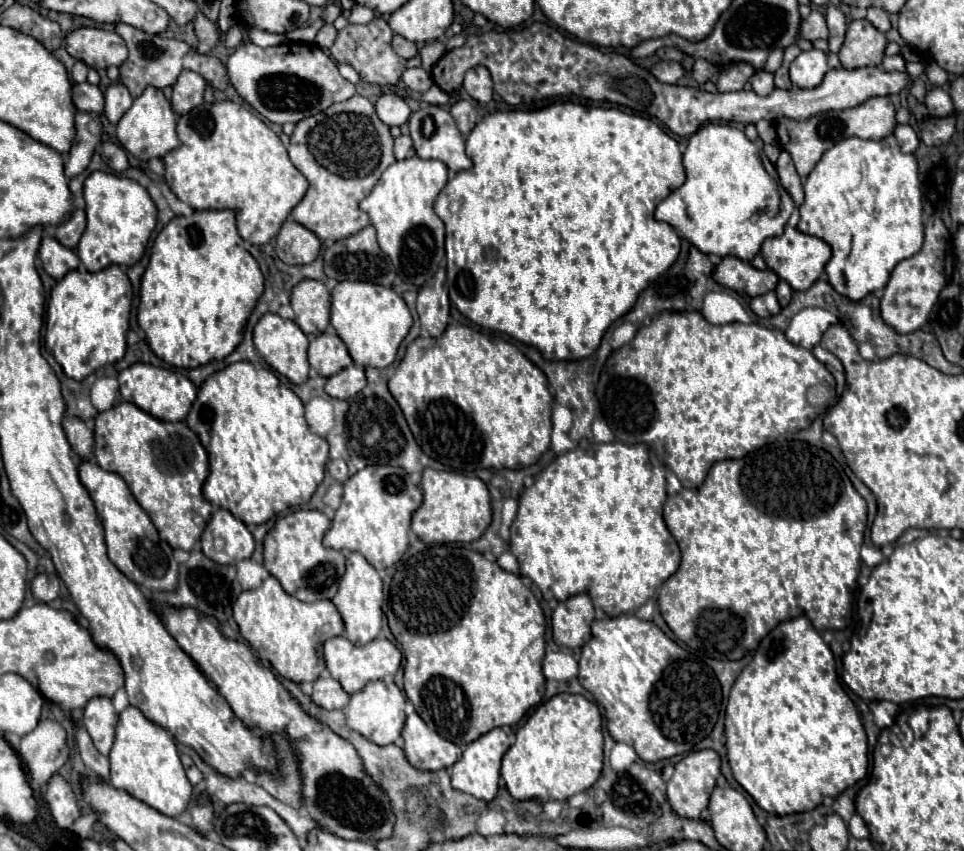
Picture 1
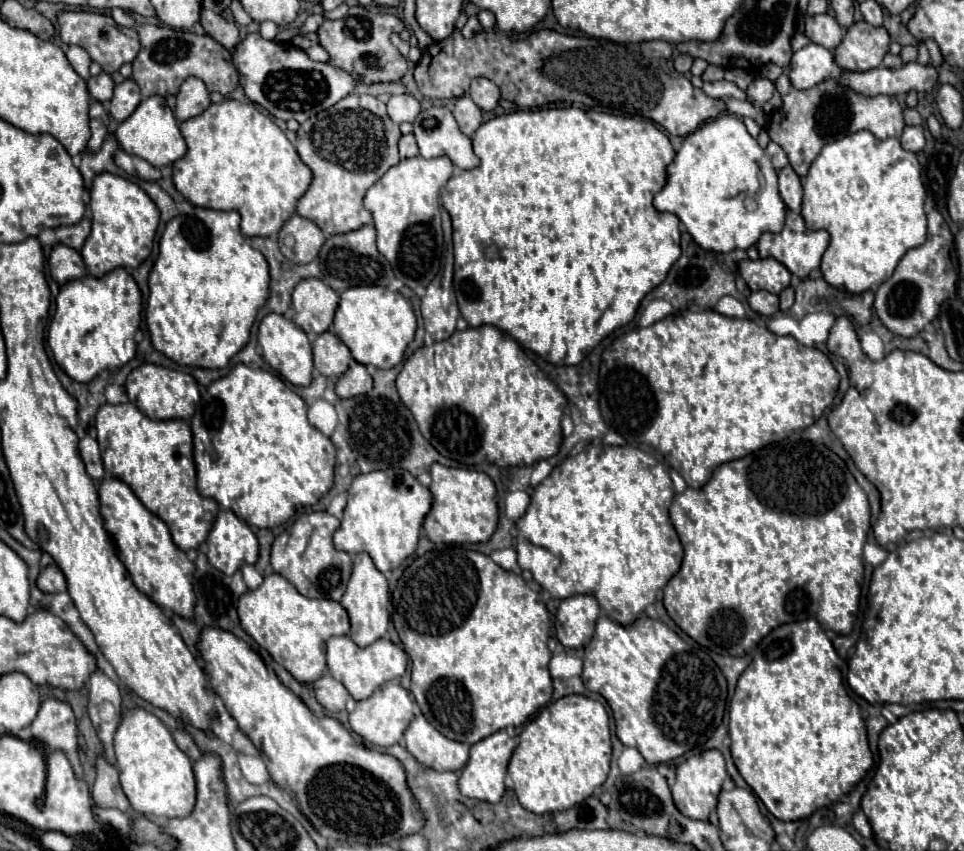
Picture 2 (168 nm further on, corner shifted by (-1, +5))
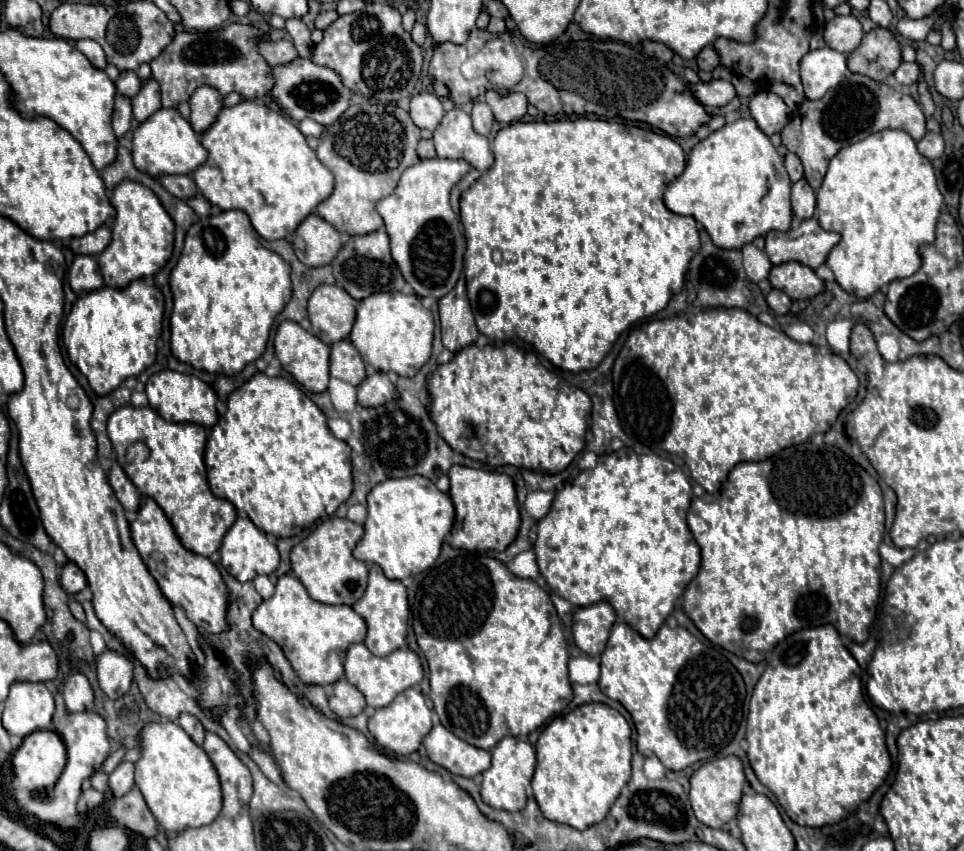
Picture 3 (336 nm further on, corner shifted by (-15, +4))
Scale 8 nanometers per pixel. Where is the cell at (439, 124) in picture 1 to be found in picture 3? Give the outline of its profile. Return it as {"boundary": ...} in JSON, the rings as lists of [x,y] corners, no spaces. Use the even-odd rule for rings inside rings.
{"boundary":[[[460,108],[444,114],[440,126],[434,130],[434,146],[438,158],[462,158],[480,172],[486,172],[494,164],[488,138],[474,132],[470,116]]]}

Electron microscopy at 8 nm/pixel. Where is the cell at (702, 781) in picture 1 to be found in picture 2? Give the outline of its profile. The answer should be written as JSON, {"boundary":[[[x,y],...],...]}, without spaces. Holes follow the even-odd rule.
{"boundary":[[[708,749],[700,755],[692,755],[676,767],[676,781],[672,785],[672,795],[678,811],[690,819],[708,819],[710,811],[716,809],[716,797],[726,779],[724,757],[718,749]]]}

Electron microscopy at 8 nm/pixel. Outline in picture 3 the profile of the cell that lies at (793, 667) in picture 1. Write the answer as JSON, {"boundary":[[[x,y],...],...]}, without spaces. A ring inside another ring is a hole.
{"boundary":[[[826,624],[826,626],[818,626],[818,628],[806,628],[806,630],[800,630],[800,632],[794,632],[792,636],[788,636],[786,640],[782,640],[772,652],[770,652],[770,660],[768,660],[768,666],[764,670],[764,674],[760,676],[756,688],[754,688],[754,694],[752,694],[752,700],[750,700],[750,714],[748,714],[748,732],[746,732],[746,740],[748,740],[748,760],[750,760],[750,766],[752,770],[756,772],[758,780],[768,786],[778,804],[784,808],[784,812],[800,826],[812,826],[812,828],[818,828],[818,826],[826,826],[826,824],[836,824],[836,822],[842,822],[844,818],[848,818],[852,812],[856,812],[858,804],[860,802],[866,802],[872,792],[886,780],[890,768],[892,768],[892,760],[890,760],[890,754],[886,750],[886,742],[884,742],[884,732],[878,724],[878,718],[876,714],[870,710],[870,706],[866,704],[864,700],[864,694],[862,694],[862,682],[860,678],[856,676],[854,668],[860,668],[858,662],[852,658],[852,654],[844,648],[842,640],[840,640],[840,634],[836,632],[836,628],[832,624]]]}

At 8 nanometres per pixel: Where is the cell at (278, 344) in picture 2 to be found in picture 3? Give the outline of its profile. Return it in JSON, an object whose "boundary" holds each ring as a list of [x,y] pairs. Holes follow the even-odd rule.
{"boundary":[[[282,322],[278,326],[278,332],[274,336],[274,348],[276,348],[276,356],[282,364],[282,368],[294,376],[294,380],[298,384],[302,384],[308,392],[324,392],[328,388],[328,356],[330,356],[330,348],[318,340],[314,334],[302,330],[296,322]]]}

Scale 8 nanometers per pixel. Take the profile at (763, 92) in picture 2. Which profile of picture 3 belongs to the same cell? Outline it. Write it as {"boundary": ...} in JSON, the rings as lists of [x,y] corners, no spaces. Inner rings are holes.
{"boundary":[[[762,90],[752,98],[752,118],[764,134],[772,136],[782,132],[782,128],[788,124],[790,108],[774,92]]]}

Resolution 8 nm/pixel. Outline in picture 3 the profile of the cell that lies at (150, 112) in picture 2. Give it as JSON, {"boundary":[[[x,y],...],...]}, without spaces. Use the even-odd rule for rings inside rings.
{"boundary":[[[158,110],[152,114],[146,122],[142,122],[134,130],[134,146],[132,146],[132,158],[134,166],[150,176],[164,176],[164,174],[190,174],[194,172],[204,160],[208,158],[208,152],[200,144],[198,134],[192,130],[192,126],[178,114],[178,110]]]}

